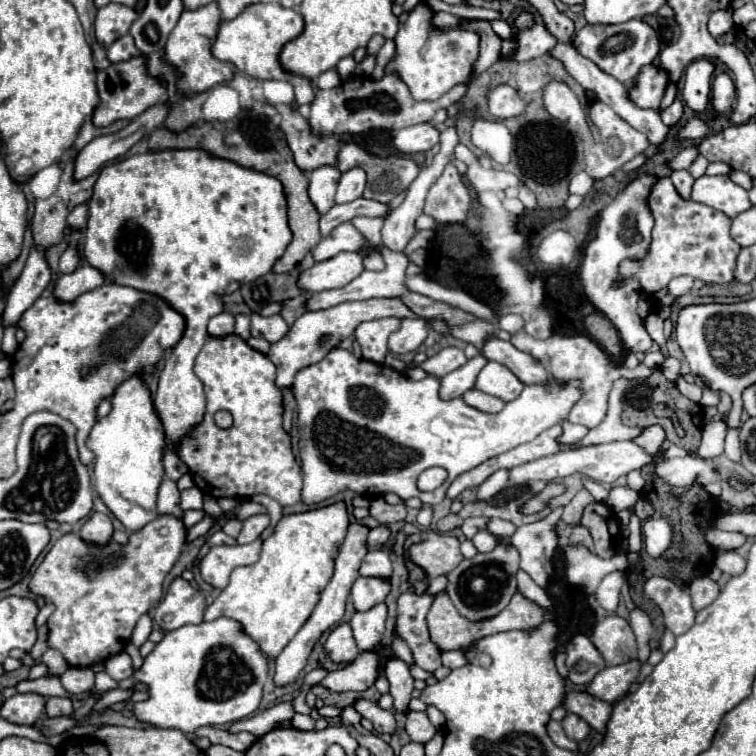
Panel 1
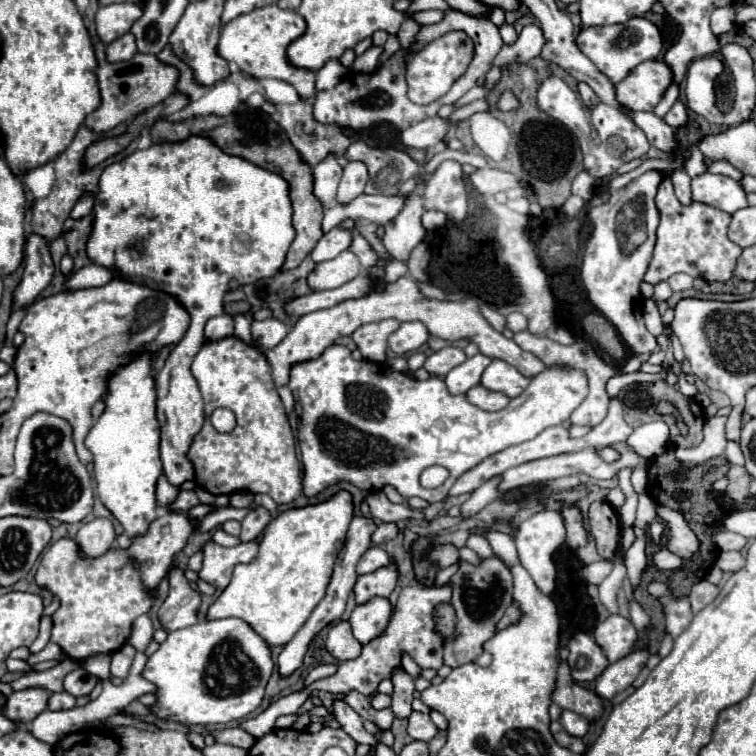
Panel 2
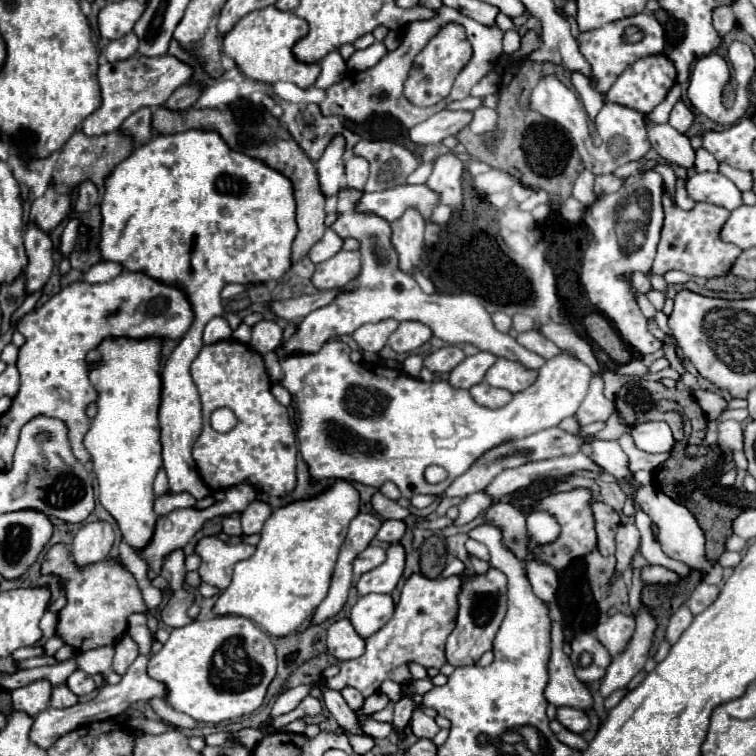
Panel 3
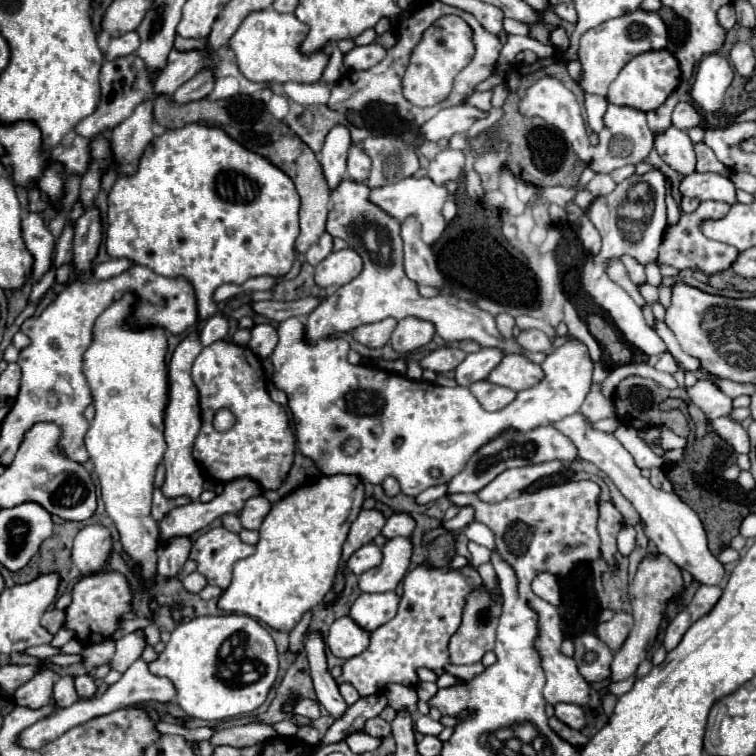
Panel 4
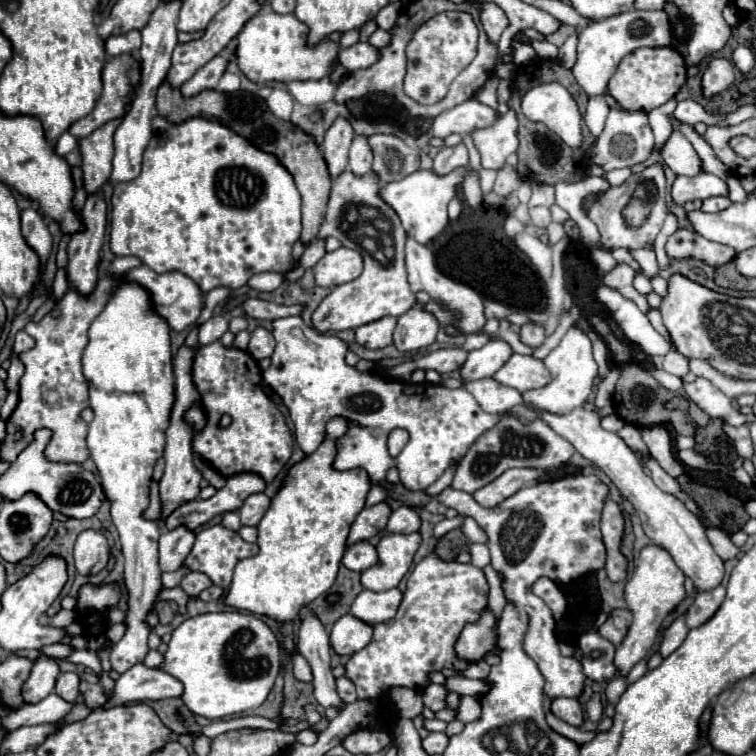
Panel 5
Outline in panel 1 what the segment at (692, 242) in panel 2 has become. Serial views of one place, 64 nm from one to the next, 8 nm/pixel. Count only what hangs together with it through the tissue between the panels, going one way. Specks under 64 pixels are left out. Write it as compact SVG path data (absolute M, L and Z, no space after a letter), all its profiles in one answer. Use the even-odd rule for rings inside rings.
M670 178L656 180L650 190L648 204L654 216L650 248L646 256L638 260L622 260L614 288L620 288L628 278L636 278L642 290L652 294L666 288L672 278L682 274L698 278L706 284L726 284L734 280L734 262L740 246L730 238L730 218L726 214L706 204L684 200Z

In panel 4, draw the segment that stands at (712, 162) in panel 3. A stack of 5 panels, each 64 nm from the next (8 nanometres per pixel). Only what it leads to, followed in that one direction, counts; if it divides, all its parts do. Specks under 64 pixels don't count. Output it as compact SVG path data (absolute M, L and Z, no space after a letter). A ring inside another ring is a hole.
M702 142L696 144L696 170L698 172L716 172L716 174L722 174L722 176L730 176L728 168Z

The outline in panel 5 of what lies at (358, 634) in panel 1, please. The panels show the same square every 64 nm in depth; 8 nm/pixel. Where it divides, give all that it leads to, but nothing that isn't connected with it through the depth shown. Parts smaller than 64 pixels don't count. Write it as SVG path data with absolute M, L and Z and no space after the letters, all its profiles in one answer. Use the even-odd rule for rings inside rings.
M398 588L386 590L386 592L370 592L370 590L362 590L354 604L352 604L352 616L366 622L366 624L380 624L380 622L388 622L394 618L398 606L402 600L402 592Z

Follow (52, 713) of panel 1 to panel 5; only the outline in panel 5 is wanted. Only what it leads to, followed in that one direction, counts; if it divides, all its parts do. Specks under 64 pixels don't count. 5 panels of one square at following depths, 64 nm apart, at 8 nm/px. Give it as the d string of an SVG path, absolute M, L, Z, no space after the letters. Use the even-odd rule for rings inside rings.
M74 672L60 674L56 680L56 694L60 698L64 698L66 702L74 704L78 700L78 684L80 684L78 674L74 674Z

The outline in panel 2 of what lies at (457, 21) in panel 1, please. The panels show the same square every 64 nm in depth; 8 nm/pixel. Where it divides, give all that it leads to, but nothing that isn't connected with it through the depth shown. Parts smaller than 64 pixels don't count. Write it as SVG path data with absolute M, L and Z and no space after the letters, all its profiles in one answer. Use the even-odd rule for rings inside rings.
M426 10L422 14L412 14L412 16L418 22L422 22L422 24L436 24L436 22L440 22L444 18L444 12L440 12L440 10Z

